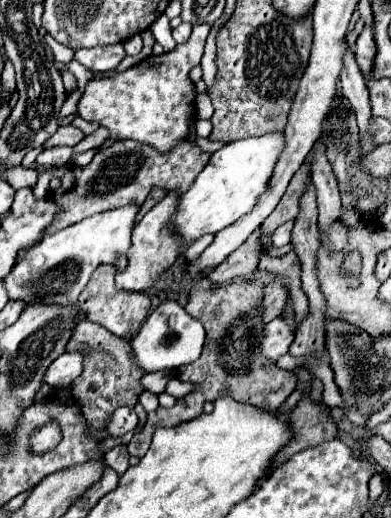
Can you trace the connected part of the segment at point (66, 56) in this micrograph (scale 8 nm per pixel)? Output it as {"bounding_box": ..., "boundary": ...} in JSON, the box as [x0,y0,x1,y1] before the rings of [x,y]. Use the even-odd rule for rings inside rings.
{"bounding_box":[45,35,75,63],"boundary":[[[45,35],[45,41],[47,41],[47,45],[51,47],[51,51],[53,51],[53,55],[55,55],[55,61],[59,61],[59,63],[71,63],[73,53],[75,53],[73,49],[69,49],[69,47],[53,41],[51,35]]]}

